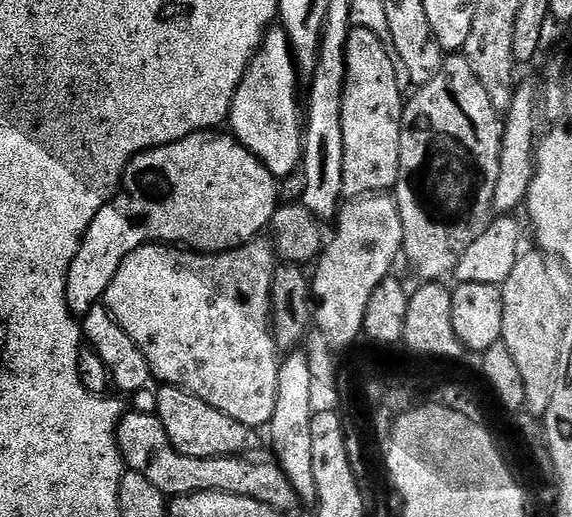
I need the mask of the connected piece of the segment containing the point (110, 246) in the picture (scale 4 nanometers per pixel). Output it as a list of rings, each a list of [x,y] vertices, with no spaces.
[[[199,130],[175,142],[154,146],[131,160],[118,193],[96,212],[96,220],[92,220],[68,268],[66,299],[73,314],[84,315],[105,299],[108,284],[112,284],[112,276],[116,276],[116,268],[120,268],[122,261],[136,248],[147,244],[177,244],[195,252],[216,254],[255,241],[261,235],[258,233],[269,227],[280,205],[278,182],[255,154],[238,143],[237,138],[229,133],[218,133],[222,132]]]

